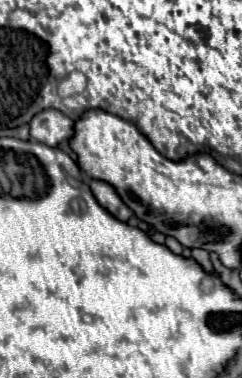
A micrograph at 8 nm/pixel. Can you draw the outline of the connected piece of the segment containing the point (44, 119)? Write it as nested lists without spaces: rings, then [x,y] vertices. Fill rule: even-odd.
[[[50,108],[34,116],[34,120],[30,122],[30,136],[36,142],[56,148],[58,144],[68,142],[74,136],[74,122],[62,112]]]

